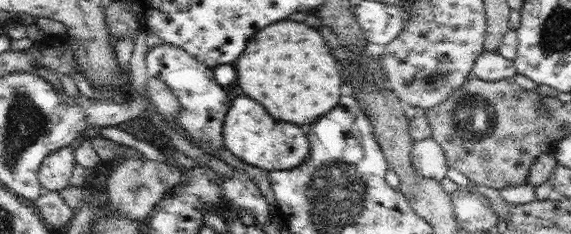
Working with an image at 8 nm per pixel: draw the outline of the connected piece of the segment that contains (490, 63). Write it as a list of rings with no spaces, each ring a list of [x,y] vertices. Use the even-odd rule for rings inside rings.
[[[484,51],[473,66],[472,76],[483,81],[503,81],[517,74],[513,60],[502,56],[498,51]]]

